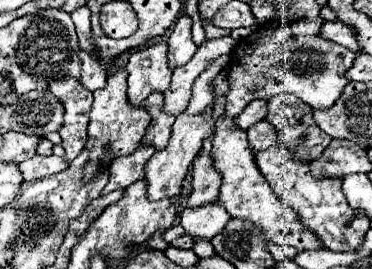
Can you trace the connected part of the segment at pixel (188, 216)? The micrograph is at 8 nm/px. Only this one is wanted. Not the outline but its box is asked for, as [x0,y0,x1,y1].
[181,203,231,241]

